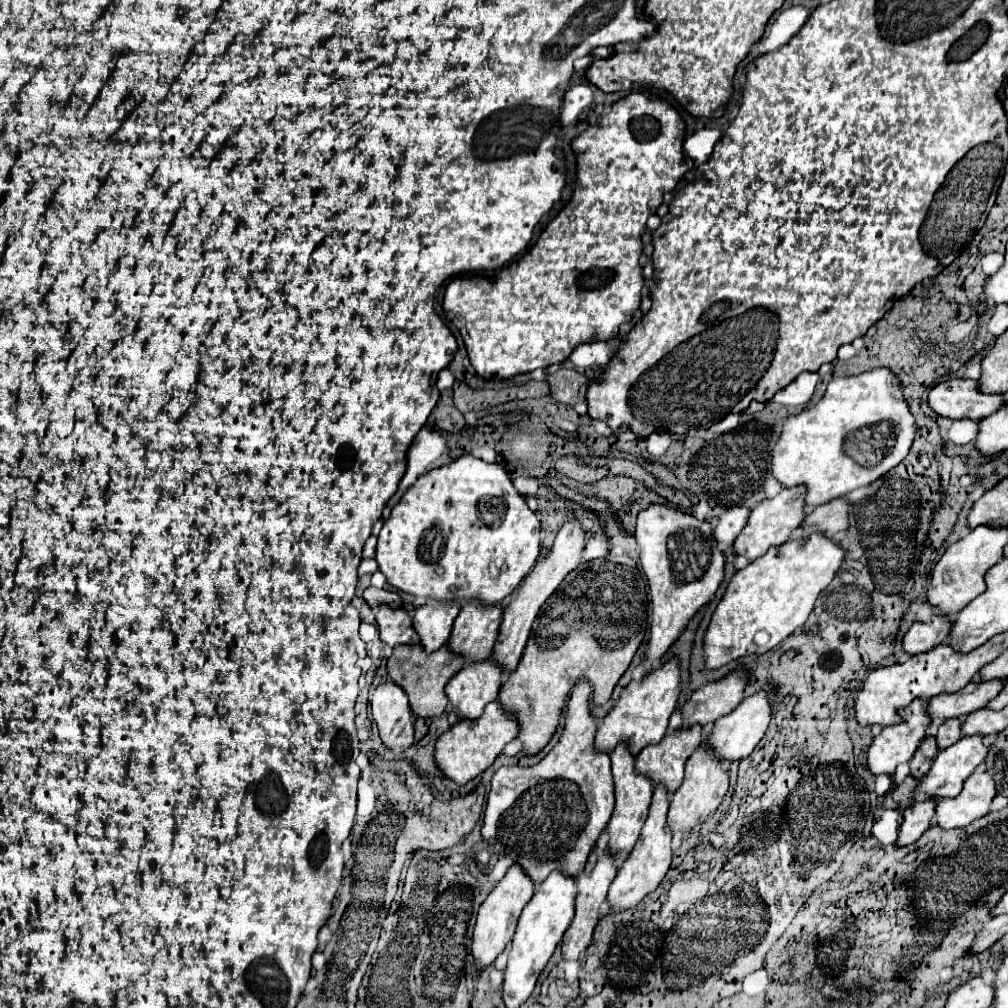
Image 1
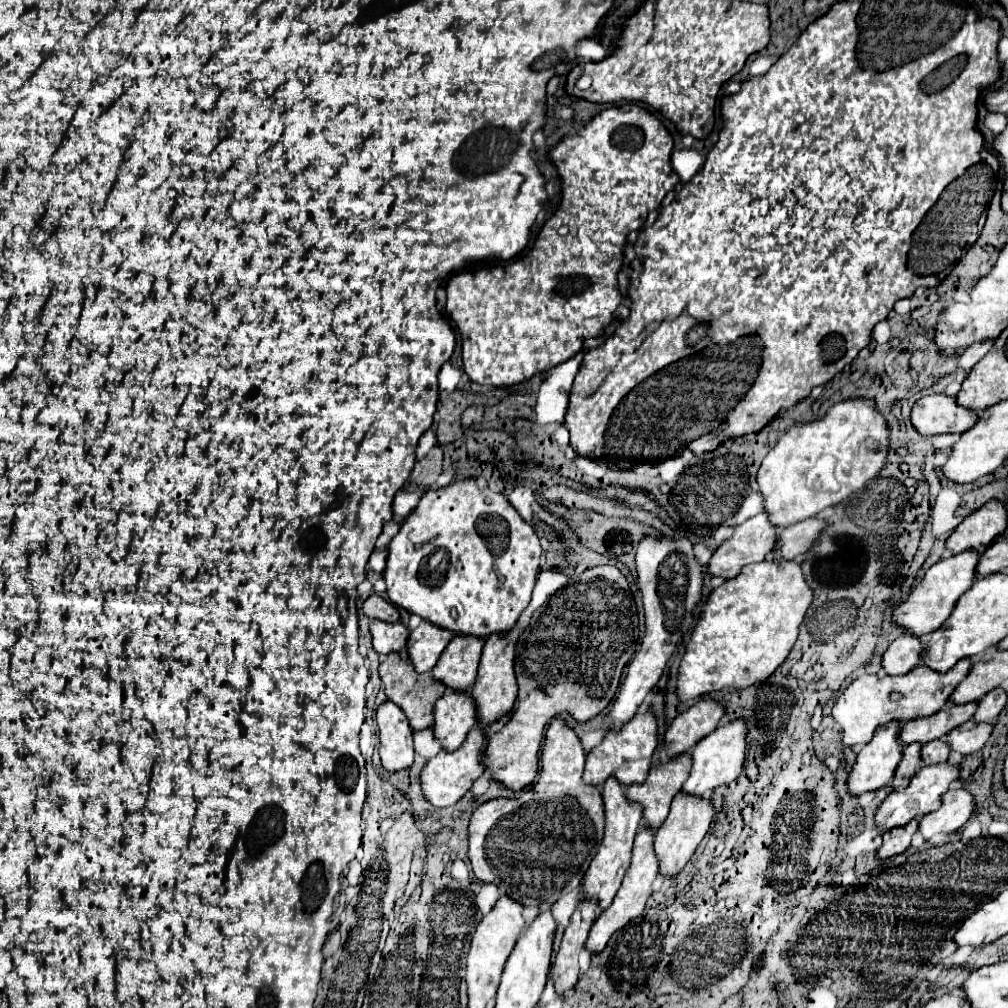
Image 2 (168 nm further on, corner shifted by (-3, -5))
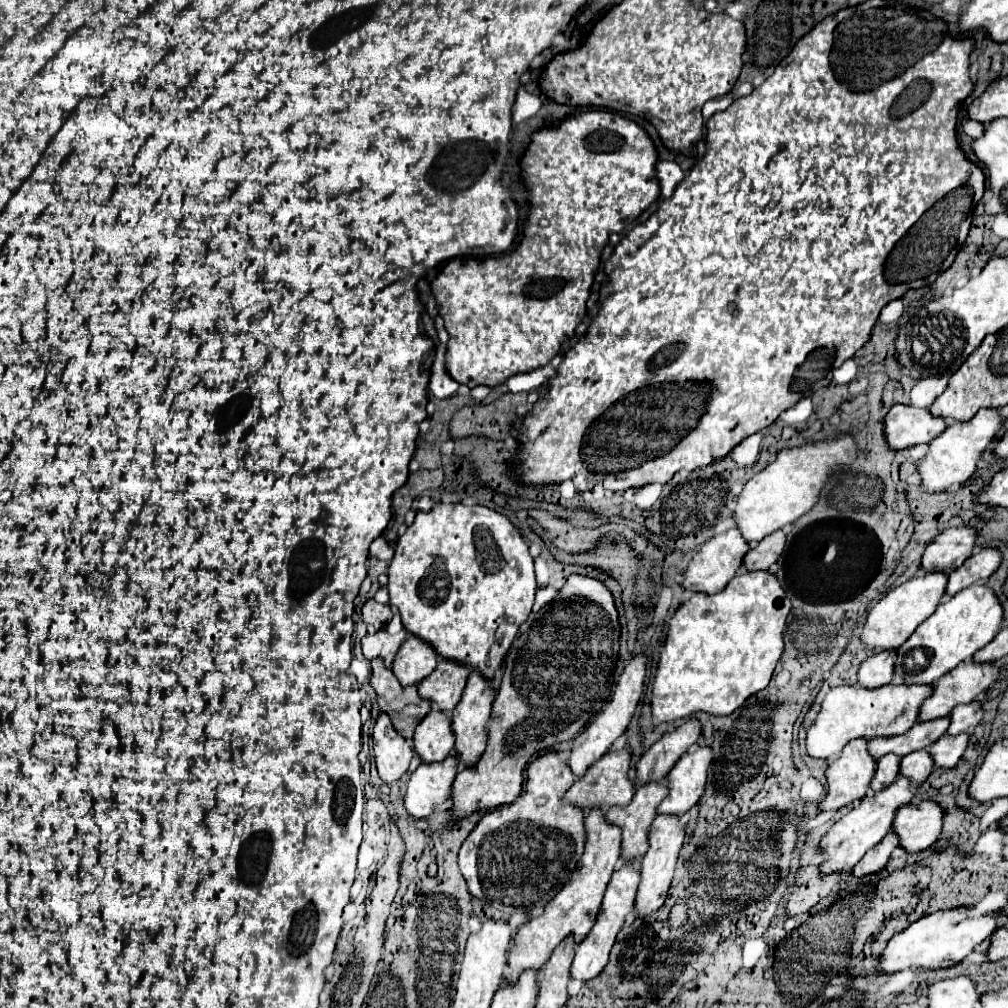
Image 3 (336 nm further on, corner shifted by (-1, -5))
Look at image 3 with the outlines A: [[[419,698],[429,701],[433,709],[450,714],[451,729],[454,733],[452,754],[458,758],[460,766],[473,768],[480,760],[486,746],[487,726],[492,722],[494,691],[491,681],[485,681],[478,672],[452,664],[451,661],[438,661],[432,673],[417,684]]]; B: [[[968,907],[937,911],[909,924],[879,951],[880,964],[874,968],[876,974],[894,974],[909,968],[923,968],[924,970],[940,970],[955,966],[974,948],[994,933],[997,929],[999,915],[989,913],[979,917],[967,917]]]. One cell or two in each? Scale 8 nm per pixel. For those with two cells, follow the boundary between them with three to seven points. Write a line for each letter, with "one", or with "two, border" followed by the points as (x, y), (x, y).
A: two, border (472, 670), (467, 677), (459, 702), (449, 713)
B: one

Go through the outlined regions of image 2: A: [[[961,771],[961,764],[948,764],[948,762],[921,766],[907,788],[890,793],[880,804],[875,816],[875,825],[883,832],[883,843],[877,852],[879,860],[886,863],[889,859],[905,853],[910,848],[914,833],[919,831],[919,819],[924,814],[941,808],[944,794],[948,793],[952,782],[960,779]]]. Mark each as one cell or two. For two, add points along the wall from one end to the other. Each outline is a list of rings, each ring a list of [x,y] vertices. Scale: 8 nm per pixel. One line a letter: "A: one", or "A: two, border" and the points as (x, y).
A: two, border (918, 819), (912, 818), (902, 825), (897, 825), (883, 832)

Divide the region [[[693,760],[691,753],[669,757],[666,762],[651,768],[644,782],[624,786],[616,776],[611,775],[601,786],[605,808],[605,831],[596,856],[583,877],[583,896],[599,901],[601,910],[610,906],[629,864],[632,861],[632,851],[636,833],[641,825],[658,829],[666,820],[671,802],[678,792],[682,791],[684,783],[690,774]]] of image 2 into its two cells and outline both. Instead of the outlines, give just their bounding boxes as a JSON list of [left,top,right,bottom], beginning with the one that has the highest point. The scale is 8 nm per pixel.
[[625,753,692,829],[583,775,644,911]]

